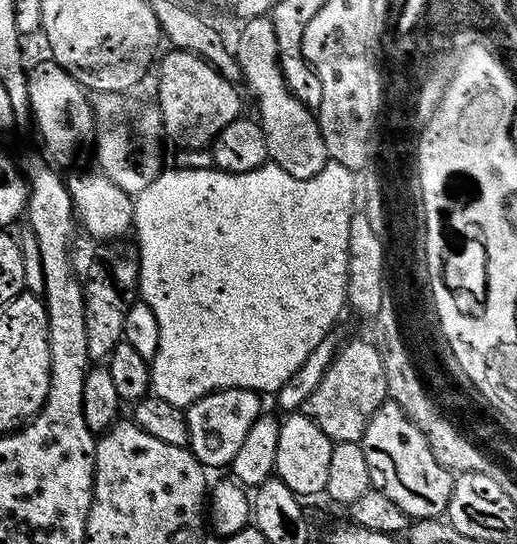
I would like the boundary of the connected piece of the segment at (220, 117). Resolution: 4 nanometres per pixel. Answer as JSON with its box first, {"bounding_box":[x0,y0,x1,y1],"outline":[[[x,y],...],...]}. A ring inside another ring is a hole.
{"bounding_box":[156,49,243,149],"outline":[[[174,49],[166,58],[157,62],[158,102],[156,108],[162,118],[165,136],[186,149],[209,146],[214,138],[238,117],[243,116],[242,97],[237,93],[235,82],[215,71],[203,57],[187,49]]]}

